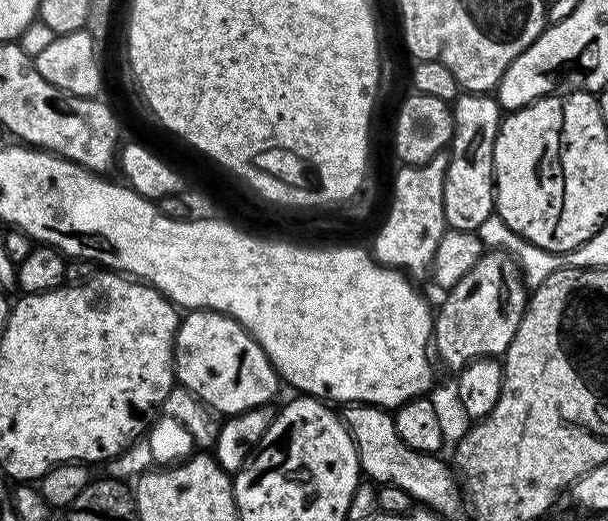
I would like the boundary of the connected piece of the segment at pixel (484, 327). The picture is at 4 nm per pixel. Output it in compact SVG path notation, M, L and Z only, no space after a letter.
M503 251L482 254L475 267L453 285L434 318L433 345L442 361L460 371L478 357L502 356L521 326L528 301L522 270Z

